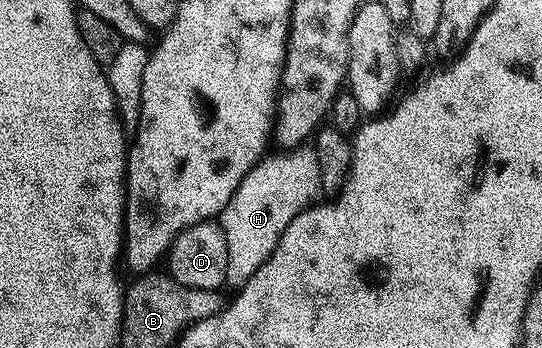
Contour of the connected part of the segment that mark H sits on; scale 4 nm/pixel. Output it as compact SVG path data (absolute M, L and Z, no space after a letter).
M299 147L277 155L279 157L263 156L250 168L220 214L224 243L228 245L226 279L231 286L242 286L260 271L277 247L280 235L284 235L288 223L315 204L317 197L314 196L319 196L322 187L320 163L313 148Z

